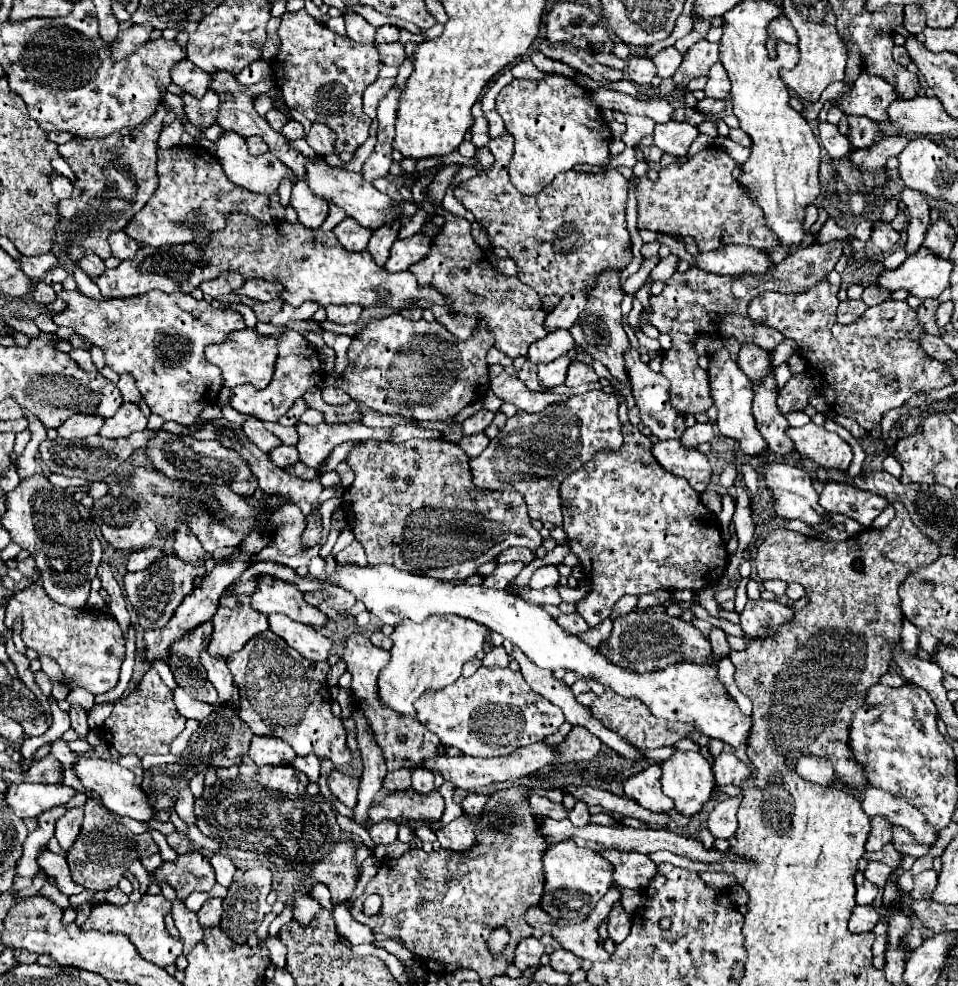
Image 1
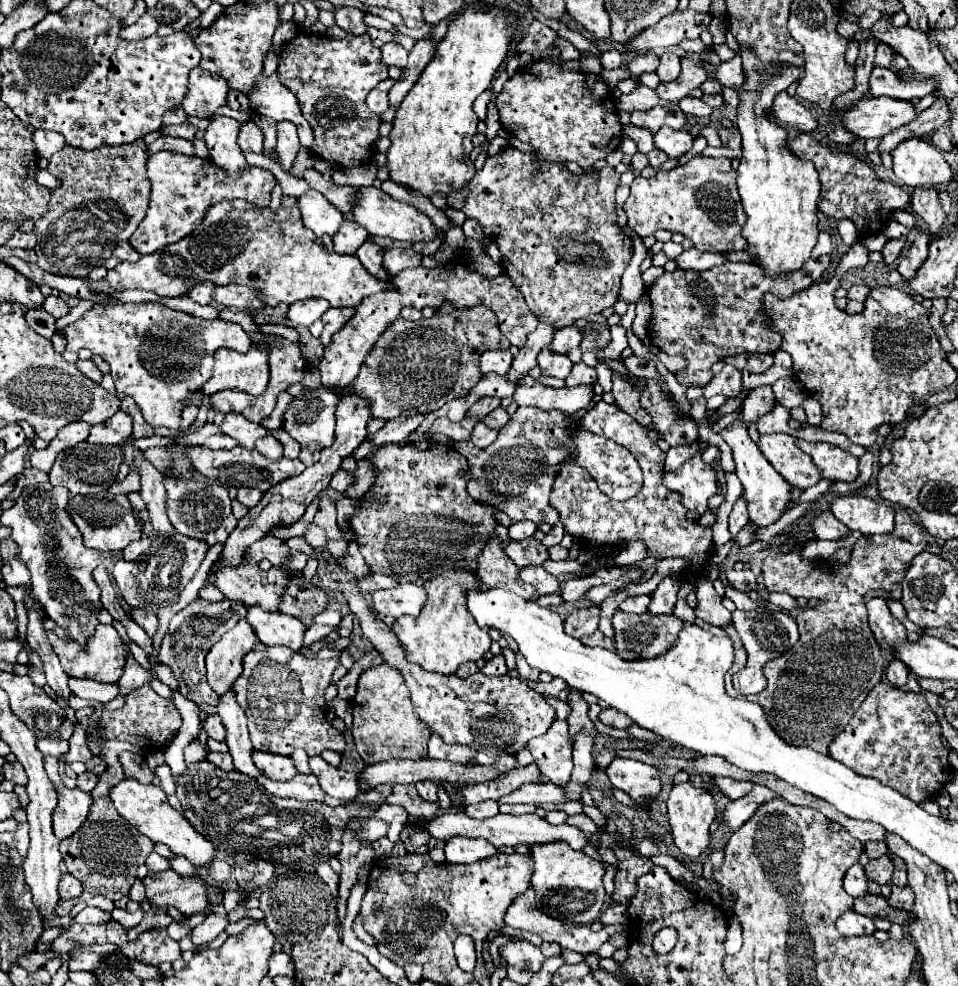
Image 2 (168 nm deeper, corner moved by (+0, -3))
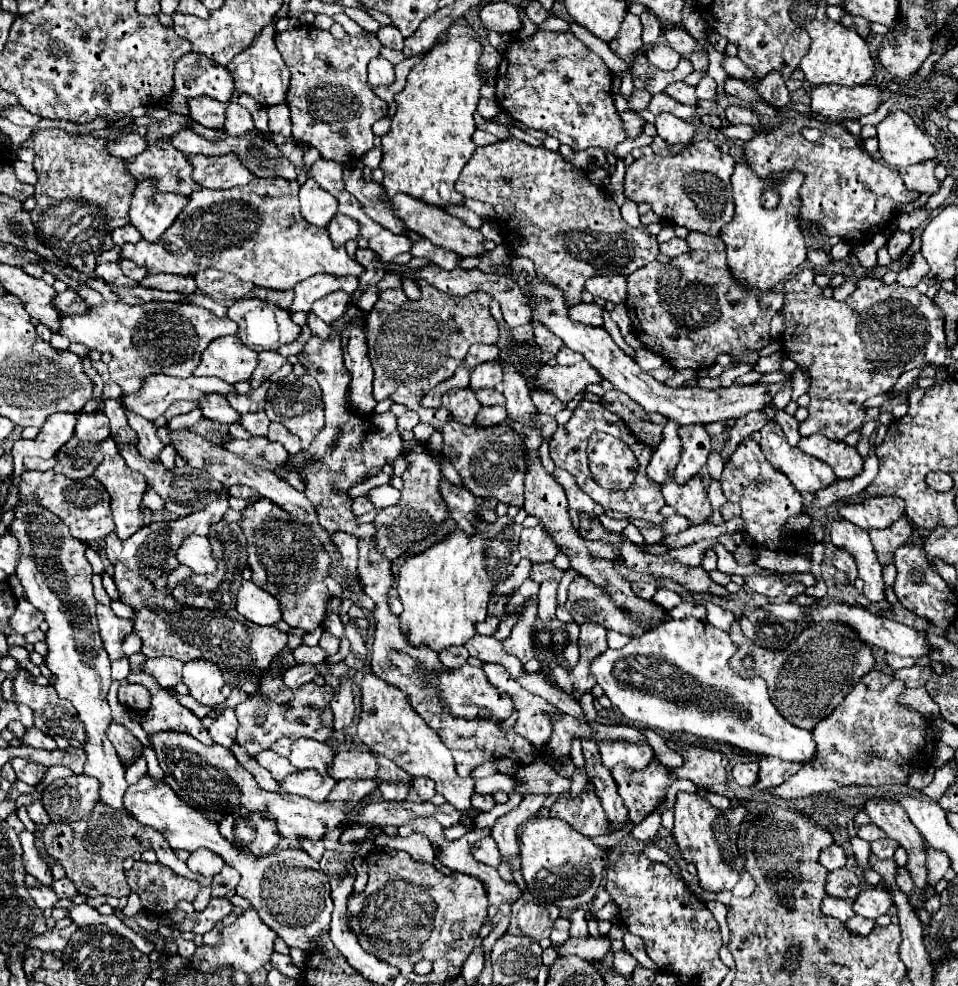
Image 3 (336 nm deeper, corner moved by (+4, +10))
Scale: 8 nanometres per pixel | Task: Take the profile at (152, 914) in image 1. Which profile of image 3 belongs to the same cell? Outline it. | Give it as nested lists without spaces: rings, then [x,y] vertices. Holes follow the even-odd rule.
[[[71,924],[71,926],[67,926],[67,928],[53,928],[53,930],[47,930],[45,934],[39,934],[39,936],[35,936],[35,938],[31,938],[31,942],[27,944],[29,948],[39,948],[39,950],[43,950],[43,952],[61,952],[65,946],[67,946],[67,942],[69,942],[69,936],[75,932],[75,930],[79,930],[79,924]]]

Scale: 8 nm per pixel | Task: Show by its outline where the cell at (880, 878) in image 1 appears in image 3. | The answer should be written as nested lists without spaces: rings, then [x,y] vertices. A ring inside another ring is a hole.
[[[889,838],[875,840],[875,842],[871,842],[871,854],[875,854],[879,860],[887,860],[887,858],[893,858],[897,846],[899,844],[895,840],[889,840]]]

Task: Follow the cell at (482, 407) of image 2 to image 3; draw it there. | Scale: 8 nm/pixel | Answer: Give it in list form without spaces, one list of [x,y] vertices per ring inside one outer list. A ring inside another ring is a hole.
[[[485,362],[479,364],[473,372],[471,372],[471,390],[483,390],[483,388],[493,388],[501,382],[501,366],[499,362]]]

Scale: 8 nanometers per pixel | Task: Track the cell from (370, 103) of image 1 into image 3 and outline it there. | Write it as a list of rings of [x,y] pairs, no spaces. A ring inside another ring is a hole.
[[[377,56],[369,62],[369,86],[377,88],[377,86],[391,86],[395,82],[395,72],[393,72],[393,64],[387,62],[385,58]]]

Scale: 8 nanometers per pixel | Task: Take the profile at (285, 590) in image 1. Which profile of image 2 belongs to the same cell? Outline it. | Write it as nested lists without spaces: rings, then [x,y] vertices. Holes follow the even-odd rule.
[[[215,561],[213,567],[215,581],[213,585],[233,601],[243,601],[249,605],[259,605],[267,611],[277,611],[281,595],[285,593],[285,585],[289,581],[291,571],[271,567],[269,571],[259,571],[257,565],[239,565],[229,567],[221,561]]]

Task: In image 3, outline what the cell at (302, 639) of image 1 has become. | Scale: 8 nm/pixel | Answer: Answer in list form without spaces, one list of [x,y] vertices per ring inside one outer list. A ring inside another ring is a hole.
[[[243,582],[237,594],[237,608],[243,618],[251,620],[253,624],[275,626],[281,620],[281,608],[277,598],[269,592],[257,588],[253,582]]]

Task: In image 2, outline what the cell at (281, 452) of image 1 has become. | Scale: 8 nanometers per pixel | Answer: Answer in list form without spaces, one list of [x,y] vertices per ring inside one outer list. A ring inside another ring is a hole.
[[[265,435],[255,443],[255,449],[259,449],[259,453],[265,453],[265,457],[281,457],[283,455],[283,447],[281,443],[273,437],[273,435]]]

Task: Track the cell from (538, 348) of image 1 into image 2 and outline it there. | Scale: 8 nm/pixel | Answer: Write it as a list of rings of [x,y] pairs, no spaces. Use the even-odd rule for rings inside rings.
[[[567,327],[567,329],[559,329],[553,335],[551,347],[557,353],[567,353],[573,347],[579,347],[579,343],[583,341],[583,331],[579,327]]]

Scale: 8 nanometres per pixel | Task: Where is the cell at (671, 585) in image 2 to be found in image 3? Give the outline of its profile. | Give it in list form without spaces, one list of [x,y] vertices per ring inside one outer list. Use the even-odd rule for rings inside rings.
[[[659,588],[657,592],[655,592],[655,596],[653,596],[653,600],[655,600],[655,604],[659,604],[659,606],[663,606],[665,610],[671,610],[673,606],[677,606],[677,604],[681,604],[681,598],[675,594],[675,592],[671,592],[671,590],[667,590],[667,588]]]

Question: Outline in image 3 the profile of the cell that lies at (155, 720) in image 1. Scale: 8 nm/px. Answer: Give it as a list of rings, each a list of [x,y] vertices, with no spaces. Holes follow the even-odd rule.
[[[127,684],[119,688],[119,702],[133,714],[145,714],[151,708],[151,692],[141,684]]]

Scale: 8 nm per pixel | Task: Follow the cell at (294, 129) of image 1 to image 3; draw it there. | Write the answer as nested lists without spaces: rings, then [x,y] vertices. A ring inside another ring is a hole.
[[[287,104],[269,106],[267,112],[269,112],[269,130],[283,134],[285,138],[291,138],[291,112]]]

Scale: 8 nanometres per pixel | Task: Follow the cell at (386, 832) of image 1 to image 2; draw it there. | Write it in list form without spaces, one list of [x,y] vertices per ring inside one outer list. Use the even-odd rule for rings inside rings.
[[[383,803],[379,805],[379,809],[375,811],[375,817],[381,817],[387,825],[389,825],[389,833],[387,837],[397,843],[399,841],[399,833],[403,829],[403,825],[407,823],[407,811],[401,807],[401,805],[389,805],[389,803]]]

